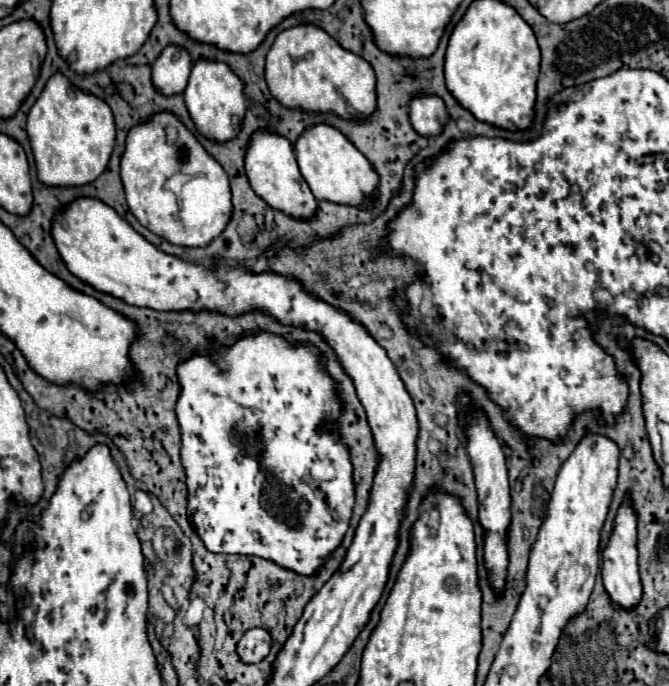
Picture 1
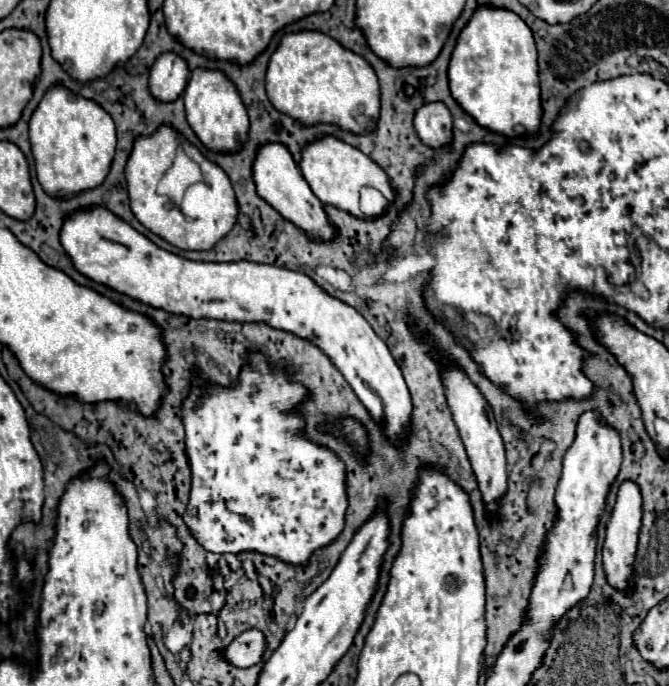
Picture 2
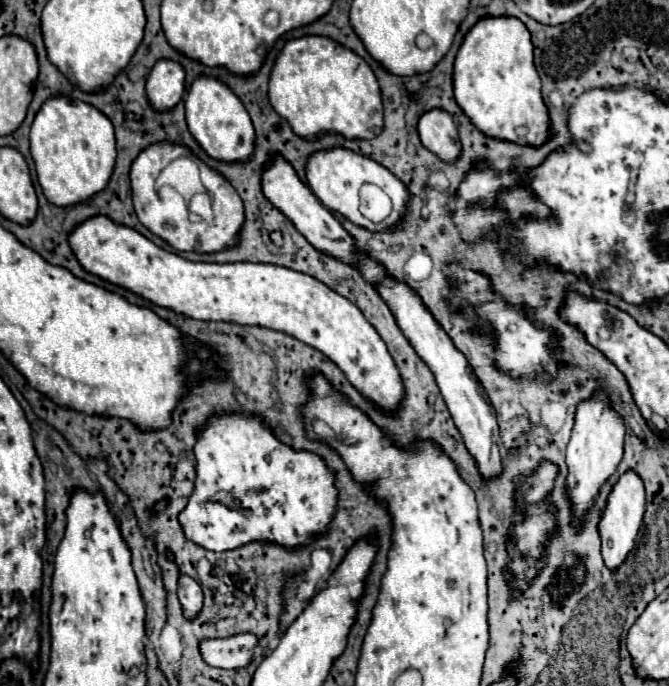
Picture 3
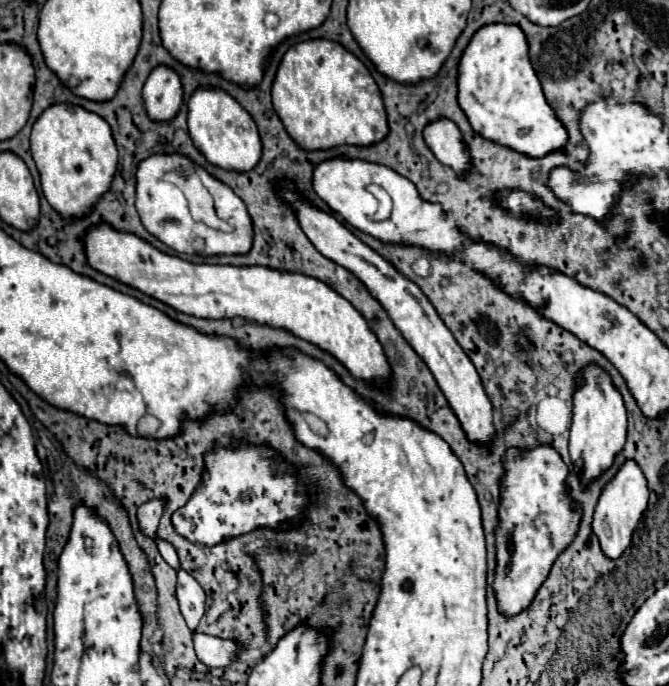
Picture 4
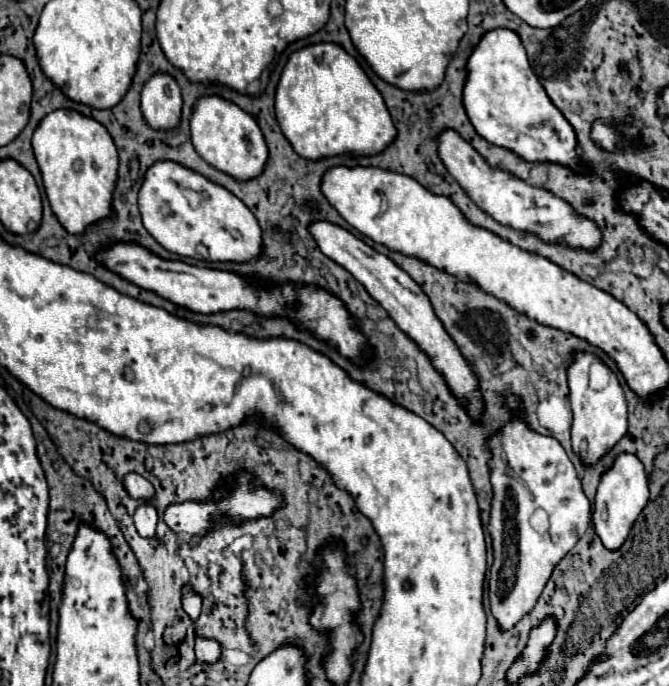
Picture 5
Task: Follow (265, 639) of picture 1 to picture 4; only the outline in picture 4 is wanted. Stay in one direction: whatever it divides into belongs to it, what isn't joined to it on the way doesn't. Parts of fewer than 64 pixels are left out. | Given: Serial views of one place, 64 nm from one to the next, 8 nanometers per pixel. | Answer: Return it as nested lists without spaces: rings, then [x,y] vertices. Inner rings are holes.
[[[194,632],[192,638],[194,638],[196,656],[206,666],[228,666],[230,662],[234,662],[240,650],[240,644],[234,640],[222,640],[222,638],[198,634],[198,632]]]

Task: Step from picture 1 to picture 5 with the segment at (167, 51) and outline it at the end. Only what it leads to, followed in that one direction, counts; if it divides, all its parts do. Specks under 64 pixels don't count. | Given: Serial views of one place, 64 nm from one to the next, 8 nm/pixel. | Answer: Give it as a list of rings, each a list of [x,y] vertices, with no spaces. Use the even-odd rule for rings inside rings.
[[[154,74],[144,84],[140,108],[150,128],[154,130],[178,128],[182,116],[182,96],[176,80],[168,74]]]

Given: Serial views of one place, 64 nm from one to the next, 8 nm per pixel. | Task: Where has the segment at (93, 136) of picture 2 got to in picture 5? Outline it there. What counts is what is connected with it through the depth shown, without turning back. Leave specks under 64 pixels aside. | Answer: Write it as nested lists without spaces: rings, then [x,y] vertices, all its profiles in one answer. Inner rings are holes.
[[[54,110],[36,128],[32,148],[52,212],[68,234],[84,234],[88,226],[112,214],[112,194],[118,180],[118,152],[104,126],[74,110]],[[74,160],[84,162],[80,174],[72,170]]]

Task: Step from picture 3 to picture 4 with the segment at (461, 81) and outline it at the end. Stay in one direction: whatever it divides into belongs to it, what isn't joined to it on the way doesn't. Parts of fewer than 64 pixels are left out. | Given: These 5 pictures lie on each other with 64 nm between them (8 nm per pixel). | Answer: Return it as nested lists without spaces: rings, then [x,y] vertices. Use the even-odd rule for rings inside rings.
[[[484,26],[462,54],[458,74],[458,102],[474,132],[508,146],[528,158],[542,158],[568,144],[568,130],[542,94],[540,80],[528,58],[528,42],[518,26]]]

